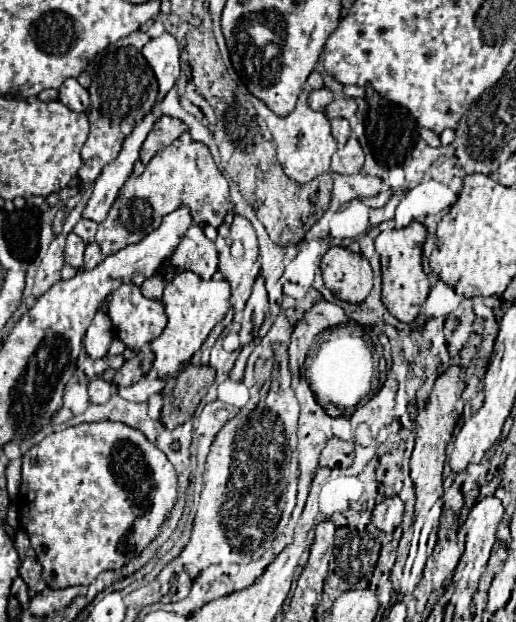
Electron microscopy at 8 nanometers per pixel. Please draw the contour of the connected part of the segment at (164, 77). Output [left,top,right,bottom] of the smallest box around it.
[141,32,181,102]

